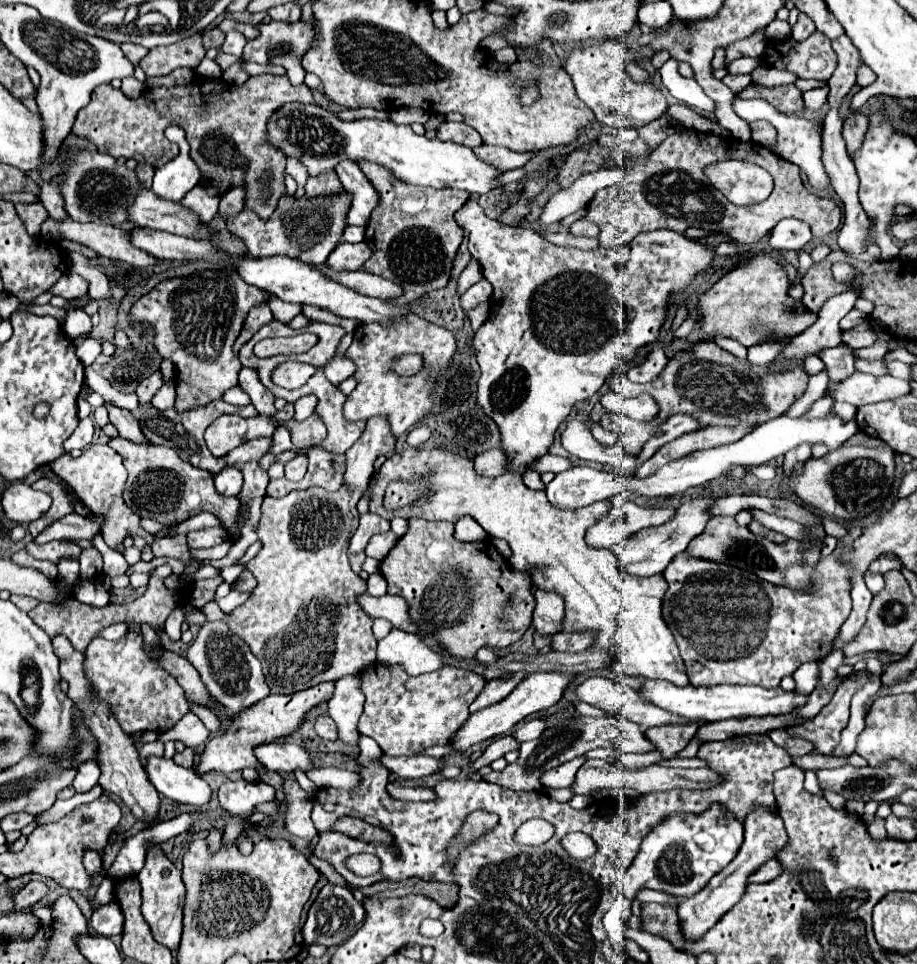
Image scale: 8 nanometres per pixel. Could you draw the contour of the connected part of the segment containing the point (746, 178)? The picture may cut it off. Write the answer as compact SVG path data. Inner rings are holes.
M724 160L706 166L706 176L728 200L737 206L748 206L764 201L774 186L772 176L752 164L738 160Z

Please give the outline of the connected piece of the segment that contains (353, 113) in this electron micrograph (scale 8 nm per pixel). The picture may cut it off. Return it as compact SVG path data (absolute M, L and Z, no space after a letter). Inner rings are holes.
M359 108L354 110L338 110L340 119L356 120L361 118L389 120L389 113L386 111L378 111L372 108Z

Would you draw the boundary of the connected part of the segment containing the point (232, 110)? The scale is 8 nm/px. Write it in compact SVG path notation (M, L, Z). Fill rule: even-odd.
M272 74L250 76L242 86L232 86L224 80L194 80L188 86L152 88L136 100L126 98L110 84L100 84L92 92L90 104L78 112L72 134L88 138L96 144L100 154L110 154L114 158L122 156L126 160L134 158L138 164L160 168L178 156L178 146L164 136L164 130L170 124L176 124L186 132L190 158L200 168L202 184L220 188L222 194L238 186L246 188L246 208L256 216L262 216L262 220L268 220L276 210L278 198L282 198L286 190L286 158L266 144L266 120L274 108L280 108L286 102L312 104L314 96L306 84L292 86L286 76ZM268 168L274 170L278 190L264 204L258 198L258 178Z

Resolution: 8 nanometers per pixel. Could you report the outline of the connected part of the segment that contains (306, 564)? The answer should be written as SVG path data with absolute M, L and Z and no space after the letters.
M368 420L360 440L344 452L344 484L336 492L306 488L294 490L284 498L266 496L258 524L262 550L246 564L246 568L256 576L258 586L254 588L250 600L230 614L224 614L216 602L208 602L202 608L210 622L226 622L230 632L250 646L250 652L262 662L262 672L272 694L294 694L298 690L306 690L308 684L340 680L346 674L360 674L374 662L376 638L372 634L372 618L358 604L358 596L366 592L366 580L354 574L348 564L348 540L356 532L356 502L368 488L374 472L374 460L378 456L388 456L394 446L396 438L386 420Z

